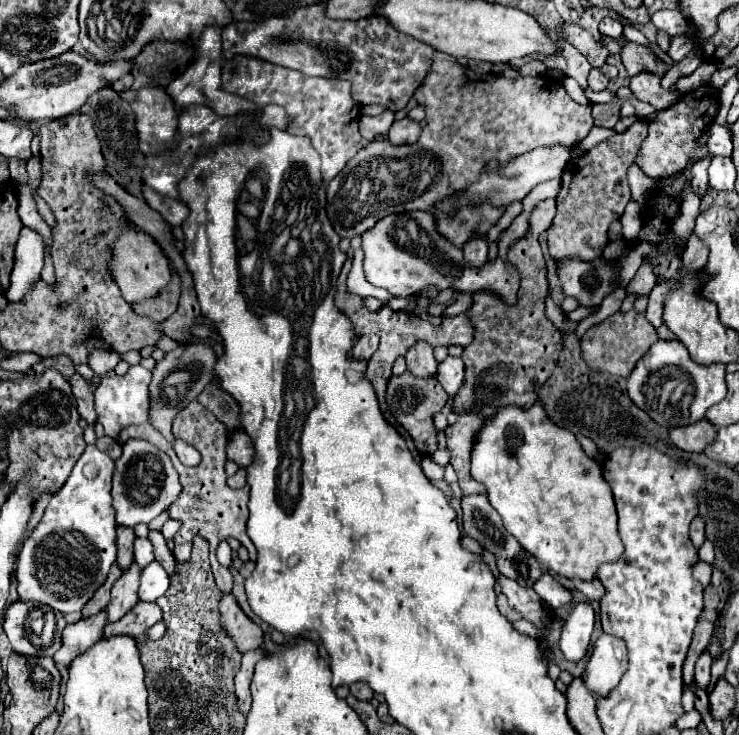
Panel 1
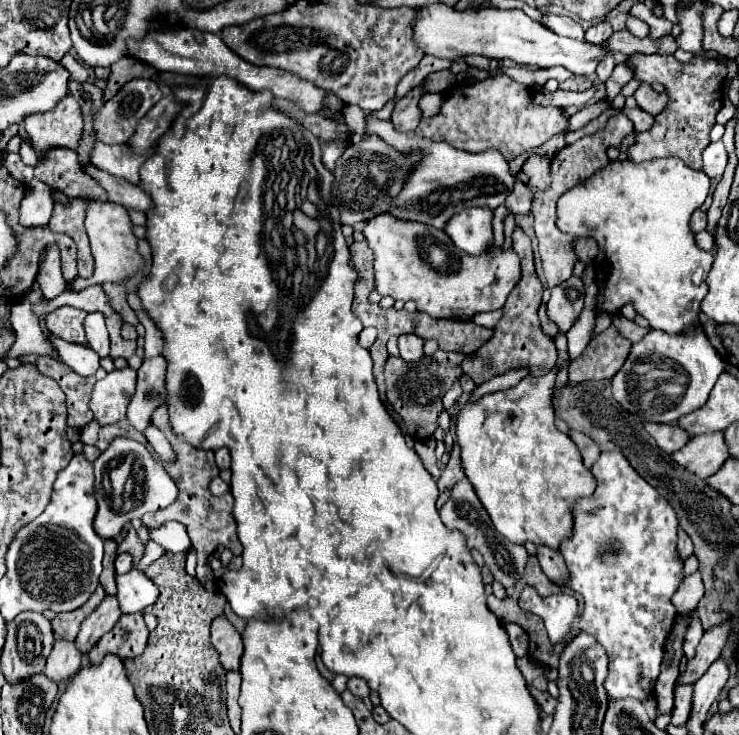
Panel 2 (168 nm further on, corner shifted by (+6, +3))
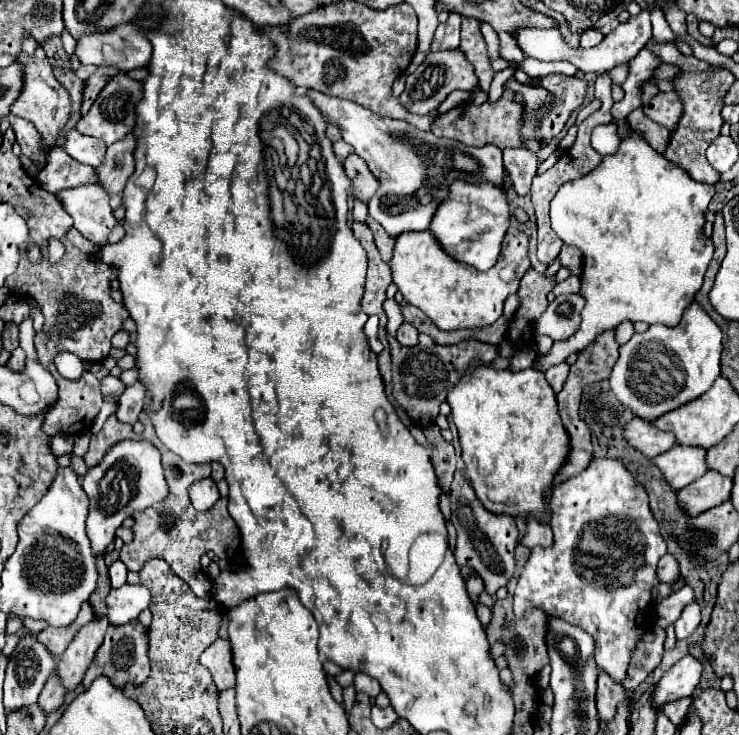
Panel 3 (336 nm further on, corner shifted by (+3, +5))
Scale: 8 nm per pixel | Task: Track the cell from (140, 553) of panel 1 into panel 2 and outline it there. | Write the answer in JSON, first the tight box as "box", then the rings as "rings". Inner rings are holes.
{"box":[115,553,133,573],"rings":[[[119,553],[119,557],[115,559],[115,571],[127,573],[131,567],[133,567],[133,557],[129,553]]]}

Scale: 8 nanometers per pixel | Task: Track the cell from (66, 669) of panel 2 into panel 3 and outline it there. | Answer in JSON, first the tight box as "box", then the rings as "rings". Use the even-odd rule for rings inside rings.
{"box":[38,675,64,715],"rings":[[[50,675],[48,683],[44,685],[40,697],[38,697],[38,707],[44,711],[44,715],[50,715],[52,711],[58,711],[60,705],[64,703],[64,687],[60,687],[60,681],[56,681],[54,675]]]}

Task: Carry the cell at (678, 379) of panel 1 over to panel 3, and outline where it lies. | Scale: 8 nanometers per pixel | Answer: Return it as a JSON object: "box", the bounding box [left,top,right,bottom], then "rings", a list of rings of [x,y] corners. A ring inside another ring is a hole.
{"box":[610,301,722,421],"rings":[[[694,301],[692,305],[686,307],[682,321],[676,327],[666,327],[666,325],[650,325],[648,331],[632,335],[632,339],[620,347],[620,357],[614,365],[614,371],[610,375],[610,387],[636,417],[642,417],[646,421],[656,419],[656,415],[664,415],[664,411],[672,411],[698,395],[704,395],[712,381],[720,375],[720,343],[722,335],[718,325],[706,315],[706,311]]]}

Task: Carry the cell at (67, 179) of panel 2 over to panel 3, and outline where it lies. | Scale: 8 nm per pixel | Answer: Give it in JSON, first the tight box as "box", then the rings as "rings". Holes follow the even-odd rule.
{"box":[8,113,48,161],"rings":[[[12,113],[8,115],[8,121],[10,121],[10,125],[12,125],[14,133],[16,133],[16,141],[22,147],[22,153],[28,155],[34,161],[46,161],[44,155],[46,155],[48,149],[40,149],[40,145],[36,145],[40,141],[36,127],[30,121],[24,121],[24,119],[20,119],[20,117],[12,115]]]}

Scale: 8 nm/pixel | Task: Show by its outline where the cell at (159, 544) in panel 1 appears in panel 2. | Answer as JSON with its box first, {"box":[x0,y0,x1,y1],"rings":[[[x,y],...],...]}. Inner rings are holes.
{"box":[119,527,145,565],"rings":[[[133,527],[129,529],[129,533],[127,533],[125,541],[119,545],[119,553],[123,553],[123,551],[129,551],[129,553],[133,553],[135,565],[139,565],[139,563],[141,563],[141,559],[143,559],[143,553],[145,553],[145,545],[141,543],[141,539],[139,539],[139,535],[137,535],[137,531],[135,531]]]}

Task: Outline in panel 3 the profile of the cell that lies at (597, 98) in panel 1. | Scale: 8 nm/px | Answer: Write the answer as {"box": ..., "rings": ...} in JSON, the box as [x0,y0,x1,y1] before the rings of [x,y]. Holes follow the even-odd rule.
{"box":[480,23,498,59],"rings":[[[480,23],[480,29],[482,29],[484,41],[486,41],[486,45],[488,45],[488,55],[490,55],[490,59],[496,59],[496,57],[498,57],[498,35],[496,35],[496,31],[494,31],[490,25],[486,25],[486,23]]]}

